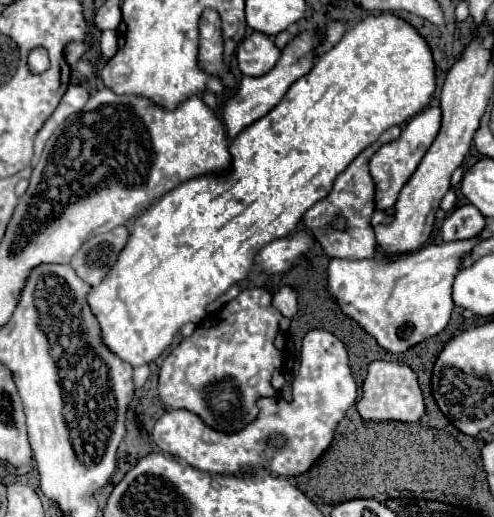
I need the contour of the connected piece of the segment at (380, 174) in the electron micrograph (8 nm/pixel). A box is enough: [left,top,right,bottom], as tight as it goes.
[369,107,441,211]

